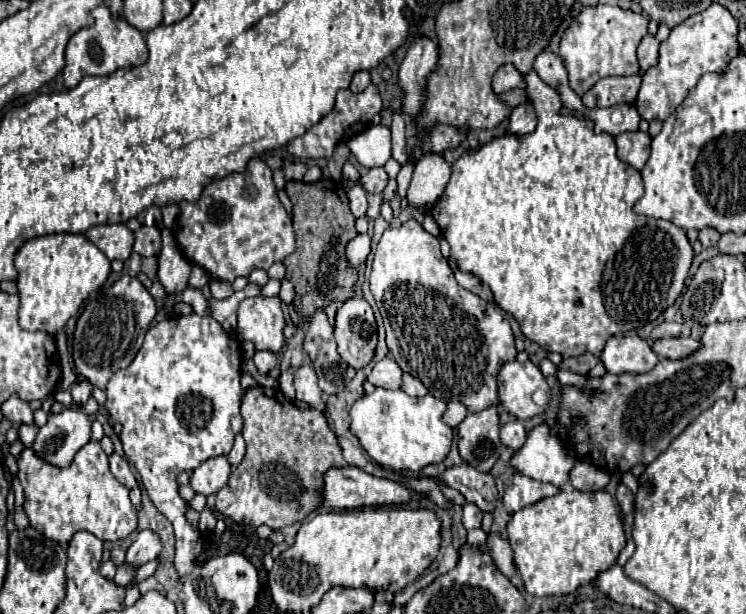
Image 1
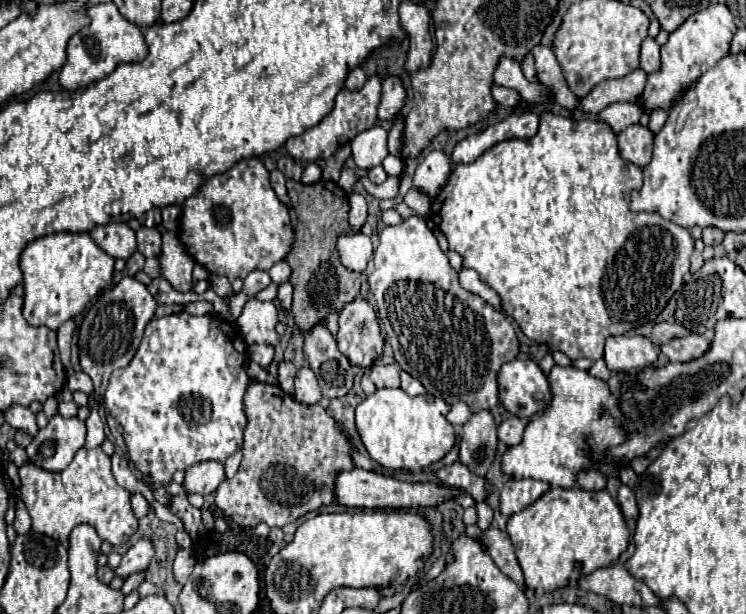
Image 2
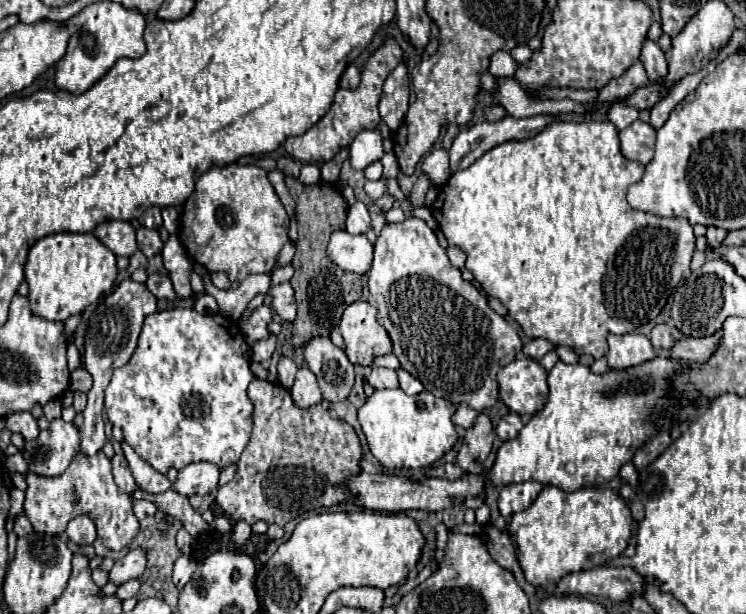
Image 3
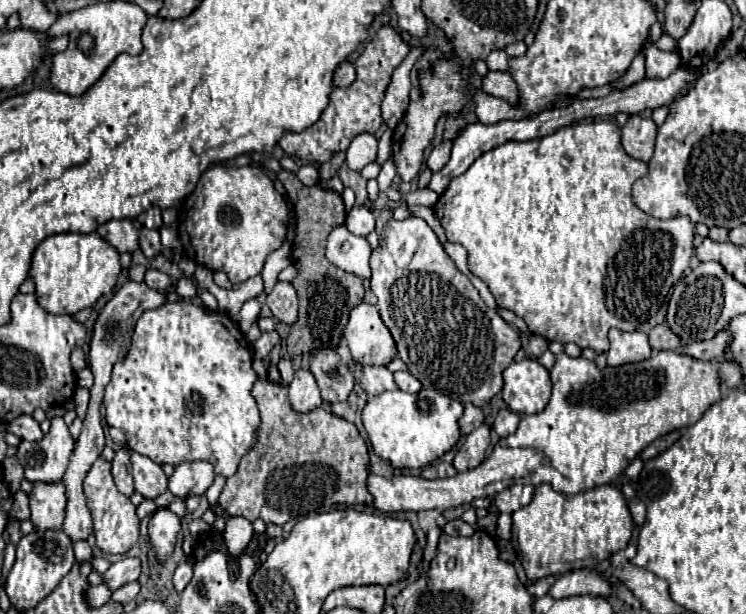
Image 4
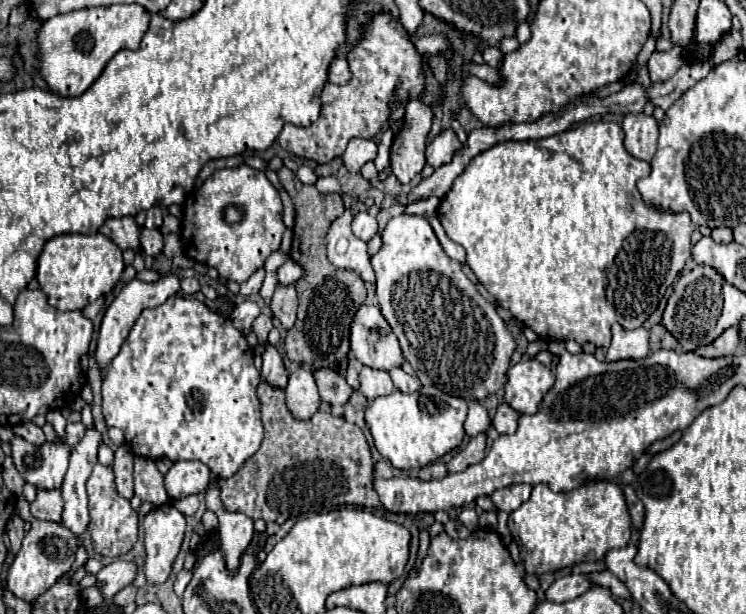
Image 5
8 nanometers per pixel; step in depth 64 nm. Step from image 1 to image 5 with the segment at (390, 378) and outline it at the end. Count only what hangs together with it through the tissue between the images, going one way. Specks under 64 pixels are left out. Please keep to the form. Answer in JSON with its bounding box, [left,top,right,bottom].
[360,366,396,400]

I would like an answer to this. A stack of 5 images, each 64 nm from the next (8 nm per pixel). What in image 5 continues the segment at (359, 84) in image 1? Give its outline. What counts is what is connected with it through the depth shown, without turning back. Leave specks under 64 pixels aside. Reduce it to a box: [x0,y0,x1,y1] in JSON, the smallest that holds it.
[328,56,350,84]

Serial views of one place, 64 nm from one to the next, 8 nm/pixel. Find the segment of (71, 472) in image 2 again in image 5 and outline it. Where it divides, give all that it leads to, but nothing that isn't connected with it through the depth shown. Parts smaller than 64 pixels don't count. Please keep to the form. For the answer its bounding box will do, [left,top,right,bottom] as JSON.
[30,464,138,558]

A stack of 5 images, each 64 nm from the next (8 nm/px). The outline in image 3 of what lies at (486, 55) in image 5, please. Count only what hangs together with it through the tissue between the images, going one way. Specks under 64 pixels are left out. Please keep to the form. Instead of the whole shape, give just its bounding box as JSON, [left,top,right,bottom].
[496,52,516,78]

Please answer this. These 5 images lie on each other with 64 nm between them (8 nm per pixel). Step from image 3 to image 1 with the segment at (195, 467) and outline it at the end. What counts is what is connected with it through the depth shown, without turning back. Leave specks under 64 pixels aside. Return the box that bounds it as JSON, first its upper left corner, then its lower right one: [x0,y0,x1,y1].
[190,456,230,494]

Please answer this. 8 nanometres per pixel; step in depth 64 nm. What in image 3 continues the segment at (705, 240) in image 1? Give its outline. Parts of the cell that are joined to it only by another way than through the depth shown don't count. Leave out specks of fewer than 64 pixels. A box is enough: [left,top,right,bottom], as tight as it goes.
[706,226,726,248]

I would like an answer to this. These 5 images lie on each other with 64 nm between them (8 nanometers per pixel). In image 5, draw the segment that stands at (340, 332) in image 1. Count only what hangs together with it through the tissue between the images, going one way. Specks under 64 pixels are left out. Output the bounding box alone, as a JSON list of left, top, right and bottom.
[350,304,406,370]

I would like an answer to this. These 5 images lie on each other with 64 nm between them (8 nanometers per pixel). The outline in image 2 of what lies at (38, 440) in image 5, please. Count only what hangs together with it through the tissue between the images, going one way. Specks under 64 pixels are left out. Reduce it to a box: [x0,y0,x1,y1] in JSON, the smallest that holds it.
[4,406,38,436]

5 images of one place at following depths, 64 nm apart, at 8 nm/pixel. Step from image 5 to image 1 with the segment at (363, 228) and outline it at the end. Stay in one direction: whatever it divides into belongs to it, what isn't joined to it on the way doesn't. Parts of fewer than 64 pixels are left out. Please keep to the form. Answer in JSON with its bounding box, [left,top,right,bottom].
[348,186,368,218]

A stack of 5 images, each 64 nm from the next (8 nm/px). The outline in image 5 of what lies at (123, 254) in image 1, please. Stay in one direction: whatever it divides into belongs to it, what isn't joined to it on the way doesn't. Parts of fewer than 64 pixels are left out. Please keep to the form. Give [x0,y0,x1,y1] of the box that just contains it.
[100,216,140,250]

